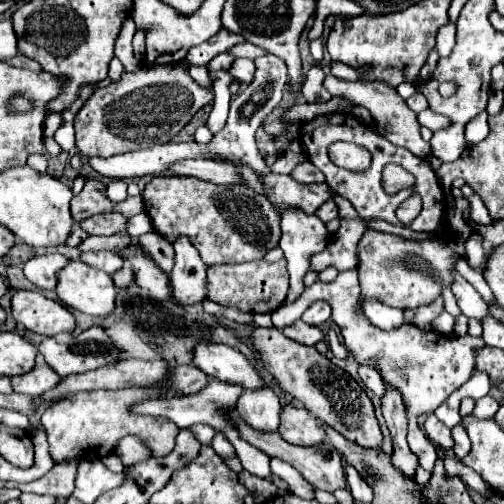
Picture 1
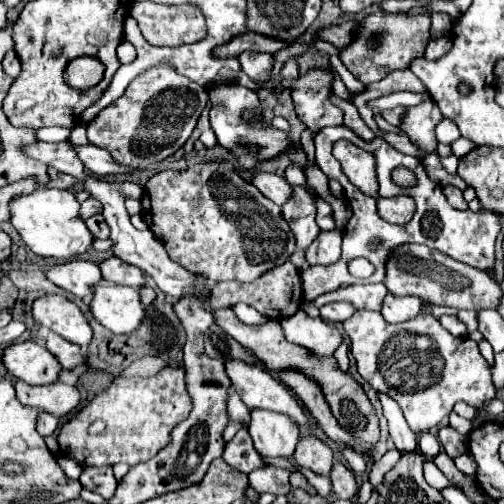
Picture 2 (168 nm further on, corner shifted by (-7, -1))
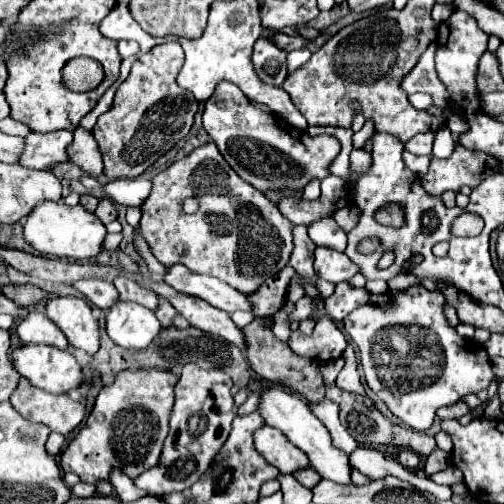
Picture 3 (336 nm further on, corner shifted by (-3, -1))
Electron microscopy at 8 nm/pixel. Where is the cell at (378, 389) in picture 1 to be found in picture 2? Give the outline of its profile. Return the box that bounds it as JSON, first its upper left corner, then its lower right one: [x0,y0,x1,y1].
[377,392,417,450]

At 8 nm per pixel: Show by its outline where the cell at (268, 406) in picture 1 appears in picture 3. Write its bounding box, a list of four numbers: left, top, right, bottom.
[255,426,309,474]

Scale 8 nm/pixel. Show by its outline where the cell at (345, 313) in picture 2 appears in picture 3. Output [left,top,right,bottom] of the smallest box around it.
[325,282,369,320]

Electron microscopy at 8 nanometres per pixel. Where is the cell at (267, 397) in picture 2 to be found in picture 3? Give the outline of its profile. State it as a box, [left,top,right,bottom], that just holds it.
[257,388,353,486]

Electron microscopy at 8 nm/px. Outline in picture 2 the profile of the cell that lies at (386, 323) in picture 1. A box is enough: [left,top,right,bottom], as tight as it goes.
[315,284,387,310]

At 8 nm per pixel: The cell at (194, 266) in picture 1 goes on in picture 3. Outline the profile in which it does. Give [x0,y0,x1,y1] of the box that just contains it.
[133,364,235,496]

